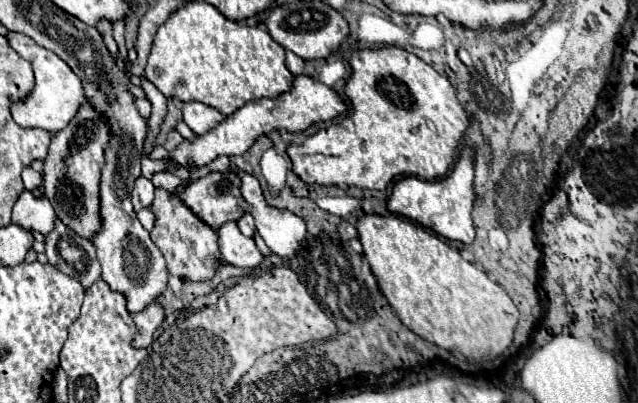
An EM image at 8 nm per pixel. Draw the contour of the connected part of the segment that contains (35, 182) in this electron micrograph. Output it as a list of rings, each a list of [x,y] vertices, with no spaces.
[[[25,168],[23,170],[23,182],[25,182],[25,190],[33,192],[33,190],[37,190],[41,186],[43,180],[41,180],[41,174],[35,172],[33,168]]]

